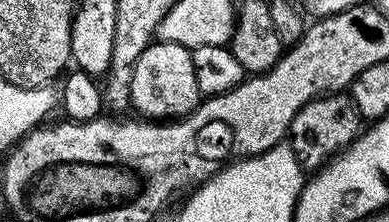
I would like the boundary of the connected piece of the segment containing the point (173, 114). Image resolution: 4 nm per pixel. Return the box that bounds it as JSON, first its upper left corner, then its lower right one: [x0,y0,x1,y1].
[130,39,200,121]

